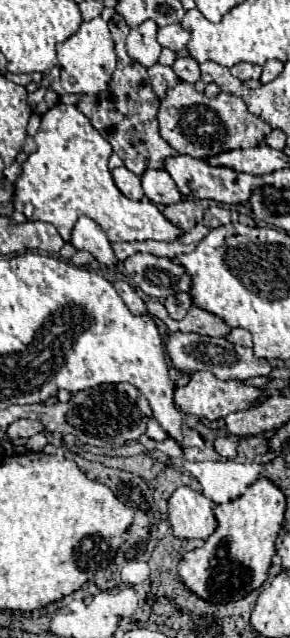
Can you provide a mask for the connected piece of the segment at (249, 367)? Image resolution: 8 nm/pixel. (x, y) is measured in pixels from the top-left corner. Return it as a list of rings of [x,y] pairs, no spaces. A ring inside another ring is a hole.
[[[193,332],[171,334],[171,338],[167,340],[167,352],[169,352],[175,368],[185,370],[189,374],[193,374],[197,370],[209,370],[221,380],[229,380],[229,378],[247,380],[247,378],[255,378],[255,376],[269,376],[269,372],[273,370],[273,366],[265,358],[257,358],[251,348],[235,346],[235,344],[227,342],[225,338],[209,338],[209,336],[201,336],[201,334],[193,334]]]

